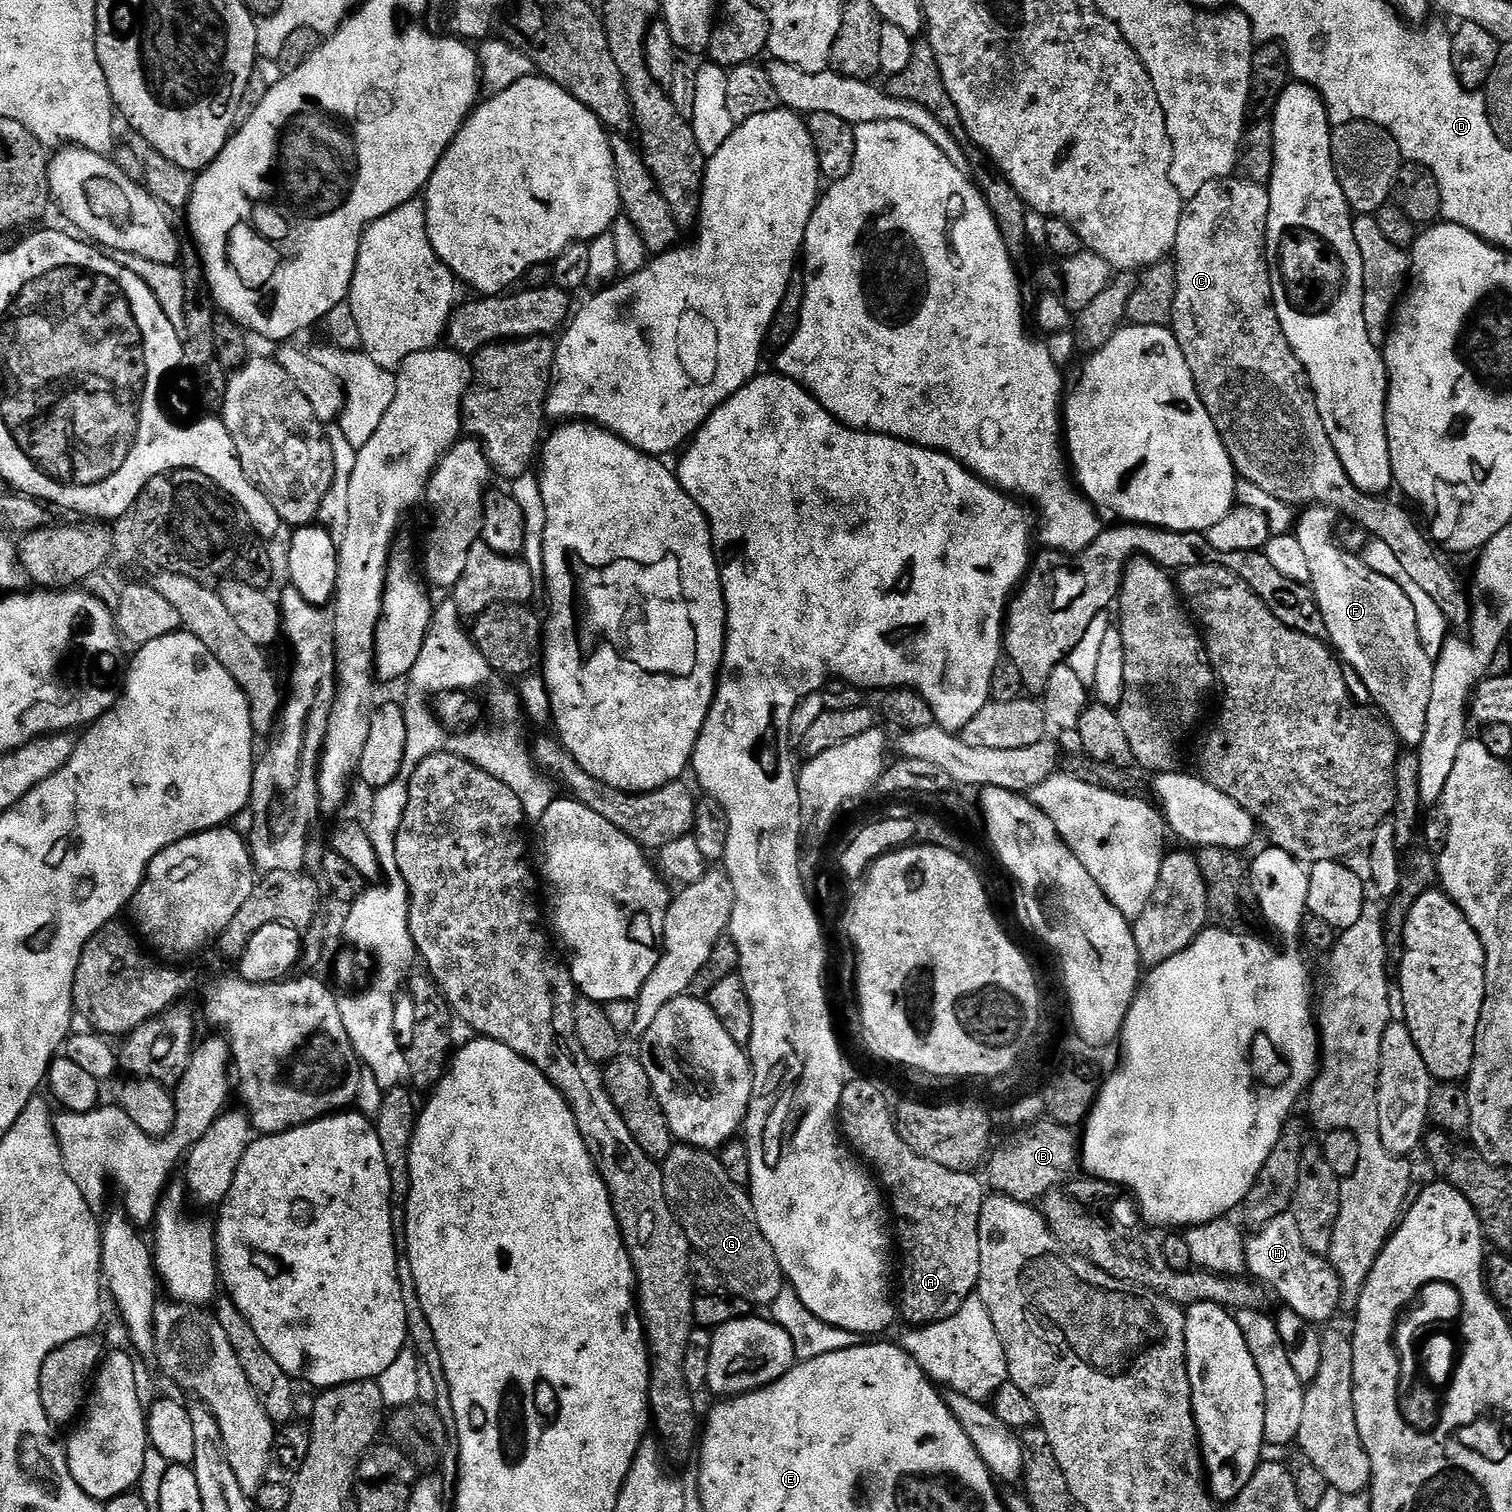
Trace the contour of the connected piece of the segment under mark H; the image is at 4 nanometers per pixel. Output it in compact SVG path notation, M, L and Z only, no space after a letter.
M1291 1211L1283 1212L1266 1227L1247 1237L1244 1245L1247 1271L1261 1285L1273 1288L1281 1296L1283 1307L1289 1308L1313 1326L1321 1326L1342 1304L1340 1279L1331 1263L1323 1255L1313 1254L1298 1234L1298 1222L1294 1222Z

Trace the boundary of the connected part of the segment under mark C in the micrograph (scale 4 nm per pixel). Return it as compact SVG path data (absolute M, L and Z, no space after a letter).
M1225 178L1206 182L1194 198L1186 201L1184 213L1180 215L1174 249L1176 297L1170 327L1186 358L1186 366L1190 366L1202 406L1206 406L1206 414L1210 414L1239 479L1262 486L1266 494L1274 494L1274 498L1287 504L1332 508L1343 519L1360 524L1368 531L1369 537L1386 542L1386 546L1394 550L1394 558L1402 562L1402 570L1406 570L1407 576L1430 597L1430 602L1442 610L1449 625L1452 623L1456 628L1467 629L1472 623L1473 611L1468 610L1468 600L1459 582L1440 561L1441 553L1422 531L1421 525L1416 525L1408 517L1406 509L1396 504L1384 508L1383 499L1369 496L1350 482L1326 434L1326 426L1322 426L1308 376L1302 362L1298 362L1292 353L1290 342L1286 342L1286 334L1278 322L1276 309L1272 307L1272 283L1266 255L1269 214L1270 198L1265 185Z

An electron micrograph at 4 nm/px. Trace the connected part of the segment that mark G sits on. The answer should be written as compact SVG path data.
M677 1143L662 1162L662 1186L666 1202L678 1226L682 1226L689 1244L717 1268L726 1281L727 1291L731 1295L741 1296L749 1305L771 1306L774 1298L778 1298L778 1294L786 1287L784 1271L780 1269L770 1242L766 1242L758 1226L751 1195L741 1185L730 1182L726 1170L722 1170L719 1155L703 1148L691 1148L688 1144Z

